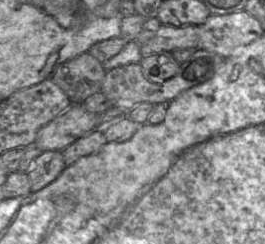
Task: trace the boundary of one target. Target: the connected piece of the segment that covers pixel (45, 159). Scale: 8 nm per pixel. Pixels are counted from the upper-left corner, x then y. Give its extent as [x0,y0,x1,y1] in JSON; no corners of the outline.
[27,151,66,192]

